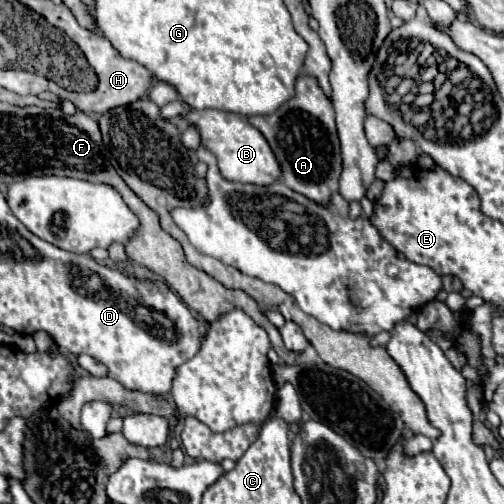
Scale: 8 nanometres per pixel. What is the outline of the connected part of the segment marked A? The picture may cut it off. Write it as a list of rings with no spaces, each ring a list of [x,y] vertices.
[[[298,76],[294,86],[294,96],[282,104],[276,112],[268,116],[248,116],[250,124],[256,126],[268,140],[270,148],[274,150],[280,166],[282,166],[282,182],[296,190],[302,196],[308,196],[316,204],[328,204],[332,196],[338,192],[338,178],[342,172],[342,158],[340,158],[340,140],[336,136],[336,114],[332,112],[332,102],[324,96],[324,92],[318,88],[316,80],[310,76]]]

